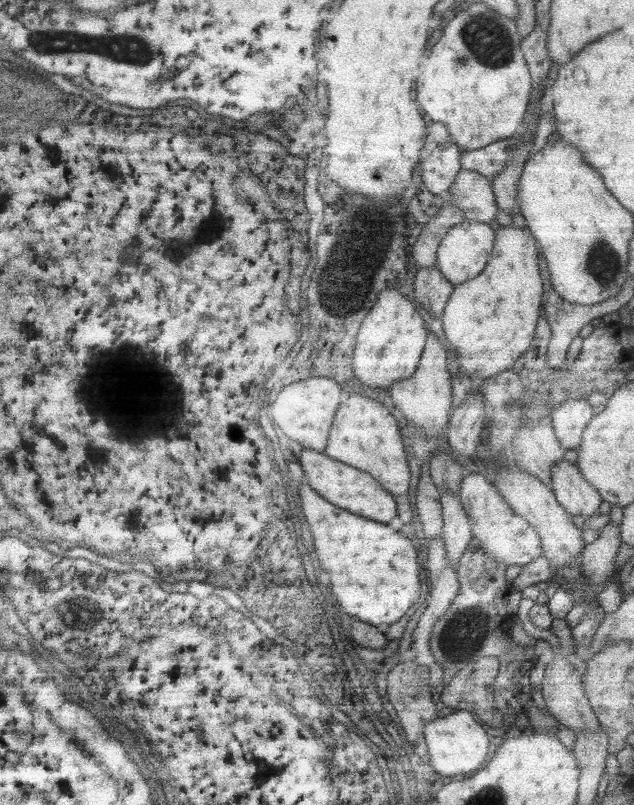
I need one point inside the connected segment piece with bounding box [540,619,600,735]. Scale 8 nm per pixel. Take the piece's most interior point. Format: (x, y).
(561, 690)

